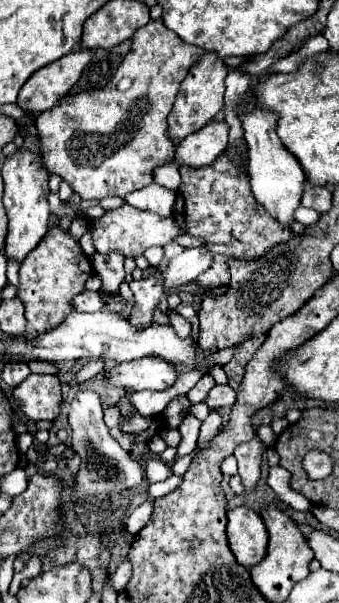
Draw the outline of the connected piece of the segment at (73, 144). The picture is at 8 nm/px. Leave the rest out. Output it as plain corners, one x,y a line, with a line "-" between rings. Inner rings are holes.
163,19
149,21
145,27
135,31
129,53
121,61
115,77
104,87
67,95
55,107
51,107
51,111
47,109
37,115
35,125
45,149
43,163
47,169
65,179
85,201
101,201
103,197
111,195
125,197
153,183
153,169
169,163
175,153
175,141
167,133
167,115
171,113
179,83
203,53
203,49
187,45
183,39
171,33
163,25

